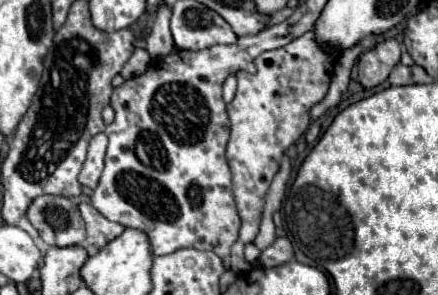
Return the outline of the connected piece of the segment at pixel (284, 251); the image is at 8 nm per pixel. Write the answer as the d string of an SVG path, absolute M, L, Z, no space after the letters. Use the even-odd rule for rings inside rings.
M276 238L276 242L272 246L262 250L258 262L264 268L274 268L274 266L280 266L280 264L292 260L292 258L294 258L294 252L292 252L290 240L288 238Z

